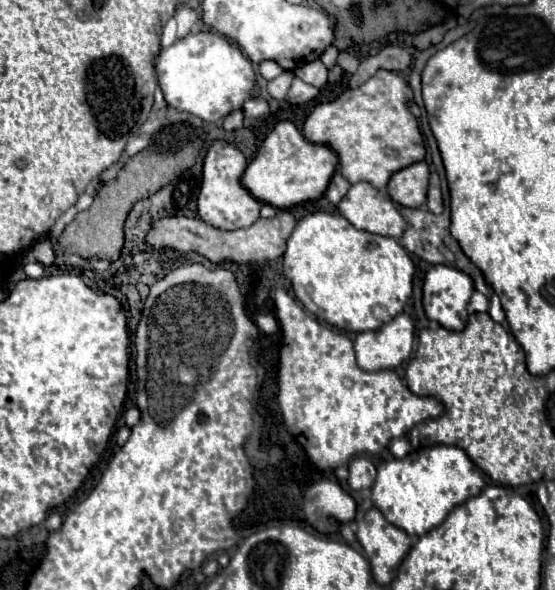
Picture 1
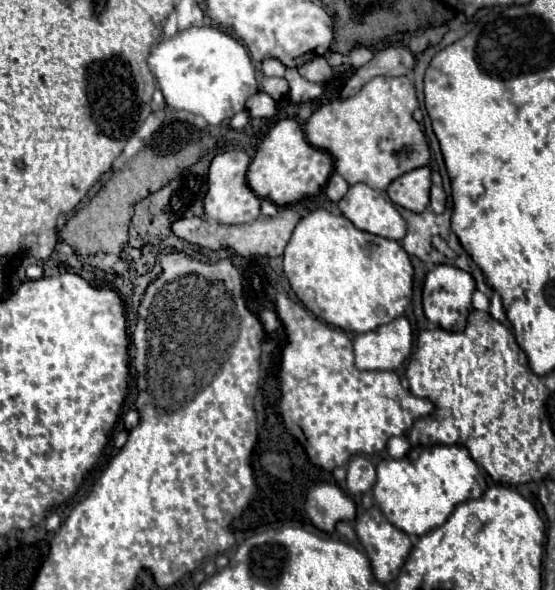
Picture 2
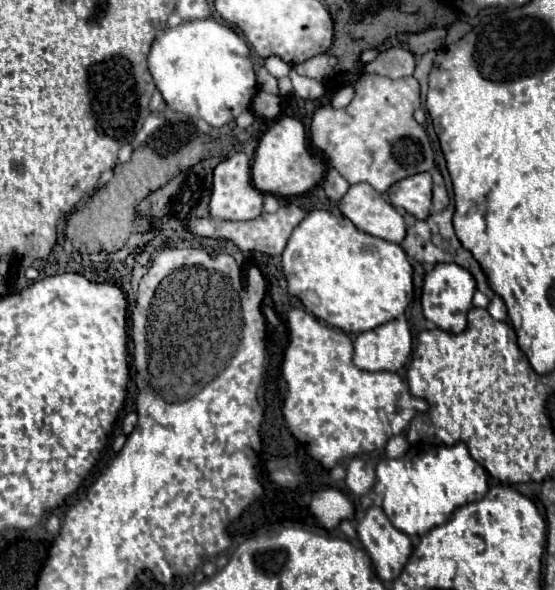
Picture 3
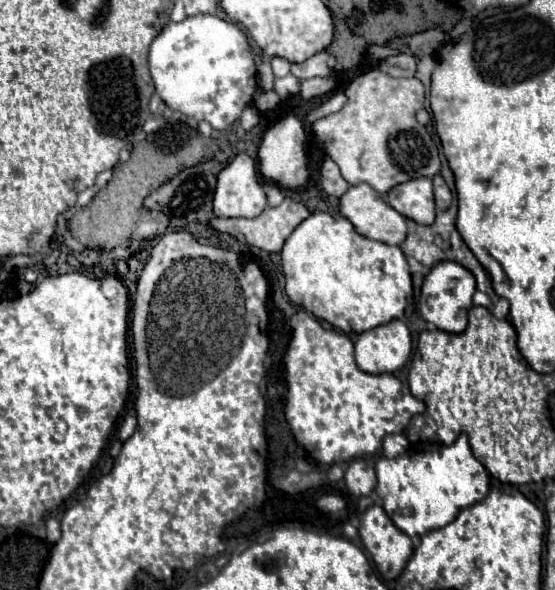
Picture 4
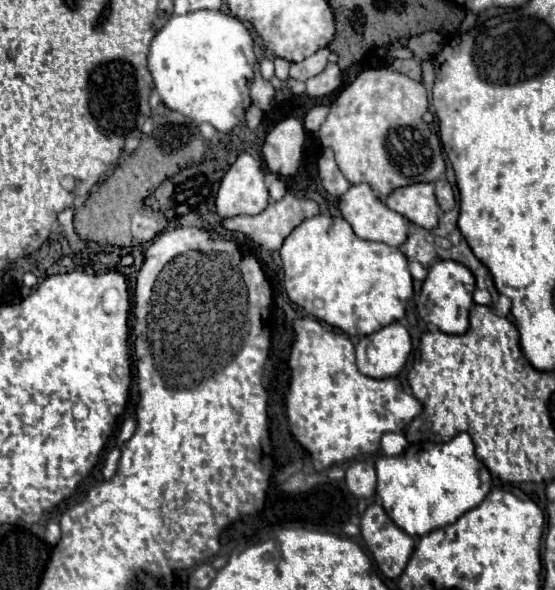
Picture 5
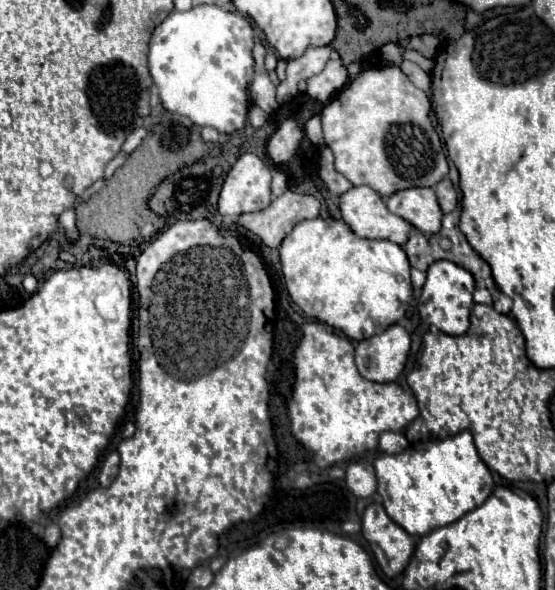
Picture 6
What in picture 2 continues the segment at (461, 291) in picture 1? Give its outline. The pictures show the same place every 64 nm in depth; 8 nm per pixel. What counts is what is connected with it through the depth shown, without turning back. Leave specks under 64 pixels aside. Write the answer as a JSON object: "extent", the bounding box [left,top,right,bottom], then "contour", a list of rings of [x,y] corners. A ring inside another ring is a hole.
{"extent":[422,264,474,332],"contour":[[[448,264],[434,266],[434,270],[430,270],[424,280],[422,304],[424,304],[426,318],[444,330],[462,332],[466,326],[468,312],[470,312],[472,292],[474,292],[474,278],[468,272],[464,272],[456,266],[448,266]]]}

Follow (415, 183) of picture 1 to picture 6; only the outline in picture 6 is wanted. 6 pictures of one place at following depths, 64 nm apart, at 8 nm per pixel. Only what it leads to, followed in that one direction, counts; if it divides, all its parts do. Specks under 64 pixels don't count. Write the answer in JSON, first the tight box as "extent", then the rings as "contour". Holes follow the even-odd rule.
{"extent":[386,188,442,234],"contour":[[[408,188],[394,192],[386,206],[392,214],[404,218],[424,234],[436,234],[442,222],[442,210],[432,188]]]}

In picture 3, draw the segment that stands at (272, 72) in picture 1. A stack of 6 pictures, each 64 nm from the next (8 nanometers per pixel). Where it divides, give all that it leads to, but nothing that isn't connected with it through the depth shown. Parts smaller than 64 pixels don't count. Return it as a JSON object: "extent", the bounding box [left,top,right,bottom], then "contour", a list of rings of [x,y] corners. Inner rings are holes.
{"extent":[264,56,290,78],"contour":[[[276,56],[266,58],[266,60],[264,60],[264,68],[266,68],[272,76],[276,76],[276,78],[284,78],[284,76],[288,74],[288,70],[290,70],[290,66],[288,66],[286,62],[282,62],[280,58],[276,58]]]}

